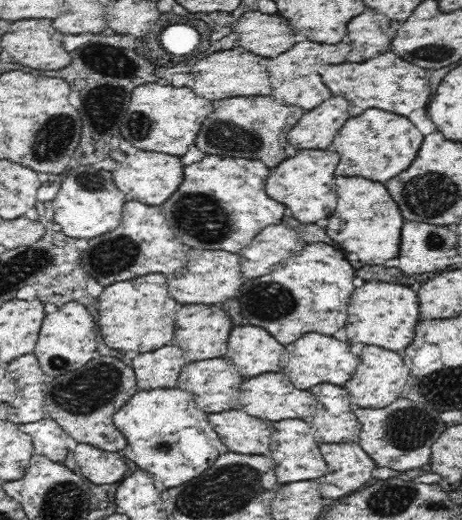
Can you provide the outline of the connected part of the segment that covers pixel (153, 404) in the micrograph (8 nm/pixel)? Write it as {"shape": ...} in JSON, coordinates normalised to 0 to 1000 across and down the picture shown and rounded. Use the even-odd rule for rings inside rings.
{"shape":[[[385,744],[301,748],[245,798],[247,817],[268,837],[279,863],[294,871],[294,894],[333,913],[338,938],[348,946],[420,923],[494,867],[459,821],[450,821],[450,810],[429,779],[422,760]]]}

